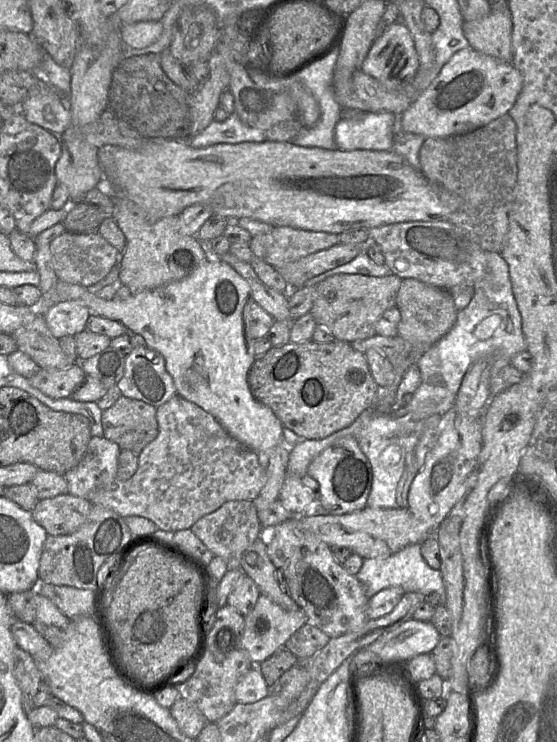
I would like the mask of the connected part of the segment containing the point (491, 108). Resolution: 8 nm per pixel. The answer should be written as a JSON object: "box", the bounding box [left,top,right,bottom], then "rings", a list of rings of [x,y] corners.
{"box":[402,46,523,138],"rings":[[[469,46],[456,52],[431,84],[403,112],[402,127],[406,132],[422,135],[424,138],[446,138],[467,134],[508,114],[522,87],[523,77],[513,63],[480,53]]]}

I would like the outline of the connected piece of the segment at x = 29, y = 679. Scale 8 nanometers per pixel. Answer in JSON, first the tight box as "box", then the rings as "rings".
{"box":[14,645,42,714],"rings":[[[17,645],[14,649],[14,675],[22,692],[23,709],[28,714],[35,708],[33,698],[39,689],[42,676],[31,655]]]}

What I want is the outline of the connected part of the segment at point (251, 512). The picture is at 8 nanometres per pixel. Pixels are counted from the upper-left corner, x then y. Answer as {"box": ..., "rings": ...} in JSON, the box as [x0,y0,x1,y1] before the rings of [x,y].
{"box":[191,500,261,570],"rings":[[[233,500],[200,518],[192,525],[191,530],[214,556],[221,557],[226,562],[228,570],[231,570],[241,569],[242,555],[260,536],[261,525],[252,500]]]}

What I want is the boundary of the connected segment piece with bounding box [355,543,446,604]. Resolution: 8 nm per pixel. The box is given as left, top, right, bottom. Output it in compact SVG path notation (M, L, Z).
M411 544L398 552L387 556L364 559L362 568L355 575L364 585L368 597L373 597L383 589L399 586L405 593L419 592L421 594L436 594L441 598L441 603L445 604L446 593L440 570L428 566L421 555L421 544Z

